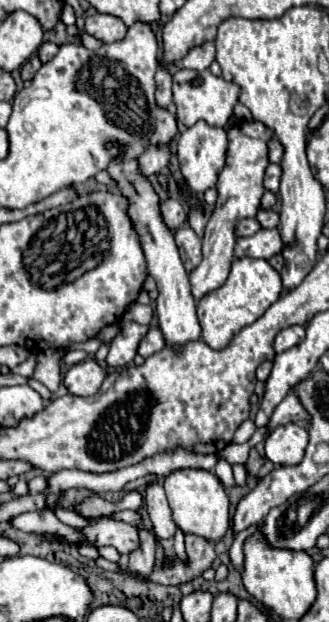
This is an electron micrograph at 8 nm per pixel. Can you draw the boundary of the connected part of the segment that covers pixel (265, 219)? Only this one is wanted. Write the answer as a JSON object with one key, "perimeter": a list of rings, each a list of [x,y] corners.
{"perimeter":[[[260,208],[258,214],[256,214],[256,220],[260,222],[262,228],[276,228],[278,222],[280,222],[280,214],[276,214],[274,210],[264,210],[264,208]]]}

